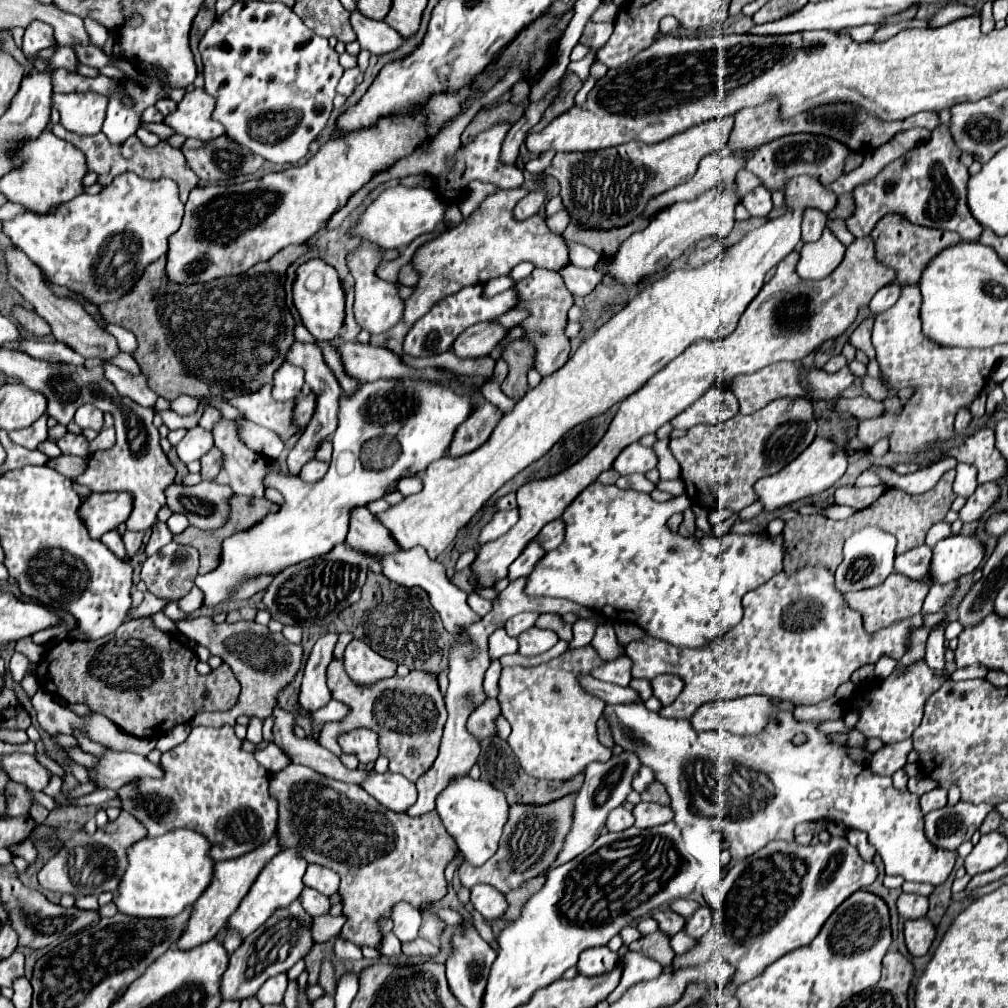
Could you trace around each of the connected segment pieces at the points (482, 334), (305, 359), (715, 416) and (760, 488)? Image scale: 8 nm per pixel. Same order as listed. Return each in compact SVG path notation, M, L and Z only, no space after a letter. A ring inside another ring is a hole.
M481 322L465 330L457 342L453 344L453 352L459 358L479 358L489 356L491 350L505 338L509 330L503 328L499 322Z
M295 342L293 344L293 350L289 350L289 358L287 362L293 362L297 366L301 366L304 370L304 380L313 394L317 394L317 410L309 422L309 426L305 428L305 432L301 434L299 442L295 444L295 448L289 452L289 458L287 458L287 466L289 466L289 474L293 476L299 476L301 468L315 458L315 452L319 450L319 446L335 432L337 428L337 402L339 402L339 396L341 396L341 386L337 382L337 378L333 376L331 368L325 364L323 360L323 354L321 354L321 348L317 344L301 344L301 342Z
M709 388L697 402L671 420L673 428L689 430L697 424L721 424L739 412L737 398L729 390Z
M817 436L809 444L809 448L805 452L801 452L801 456L795 458L781 472L761 478L757 482L757 496L759 496L759 502L763 502L765 512L771 512L771 510L787 506L795 500L825 492L829 486L833 486L845 474L845 470L847 470L847 452L841 446L837 446L833 440L829 440L825 436Z

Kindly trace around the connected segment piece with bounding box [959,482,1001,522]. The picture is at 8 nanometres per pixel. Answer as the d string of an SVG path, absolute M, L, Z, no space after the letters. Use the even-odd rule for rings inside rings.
M987 482L983 486L979 486L967 500L967 504L963 506L963 510L959 512L959 518L963 522L977 522L981 520L981 516L997 502L997 498L1001 496L1001 488L997 482Z

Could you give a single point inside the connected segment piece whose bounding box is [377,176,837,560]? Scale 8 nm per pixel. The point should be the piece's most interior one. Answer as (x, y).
(665, 318)

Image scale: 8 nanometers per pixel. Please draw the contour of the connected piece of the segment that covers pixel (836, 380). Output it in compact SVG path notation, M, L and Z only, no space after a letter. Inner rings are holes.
M849 366L835 374L827 374L825 370L803 370L803 384L809 384L811 388L809 400L831 400L849 388L853 380L855 376L851 374Z

